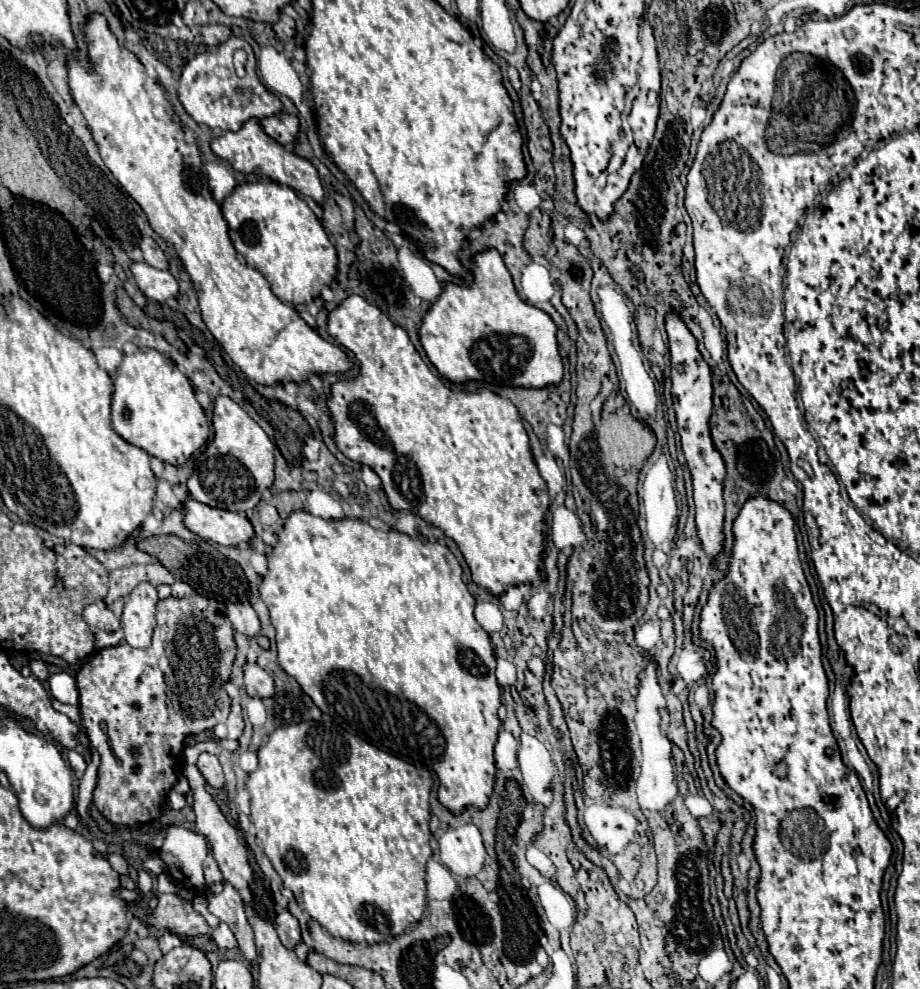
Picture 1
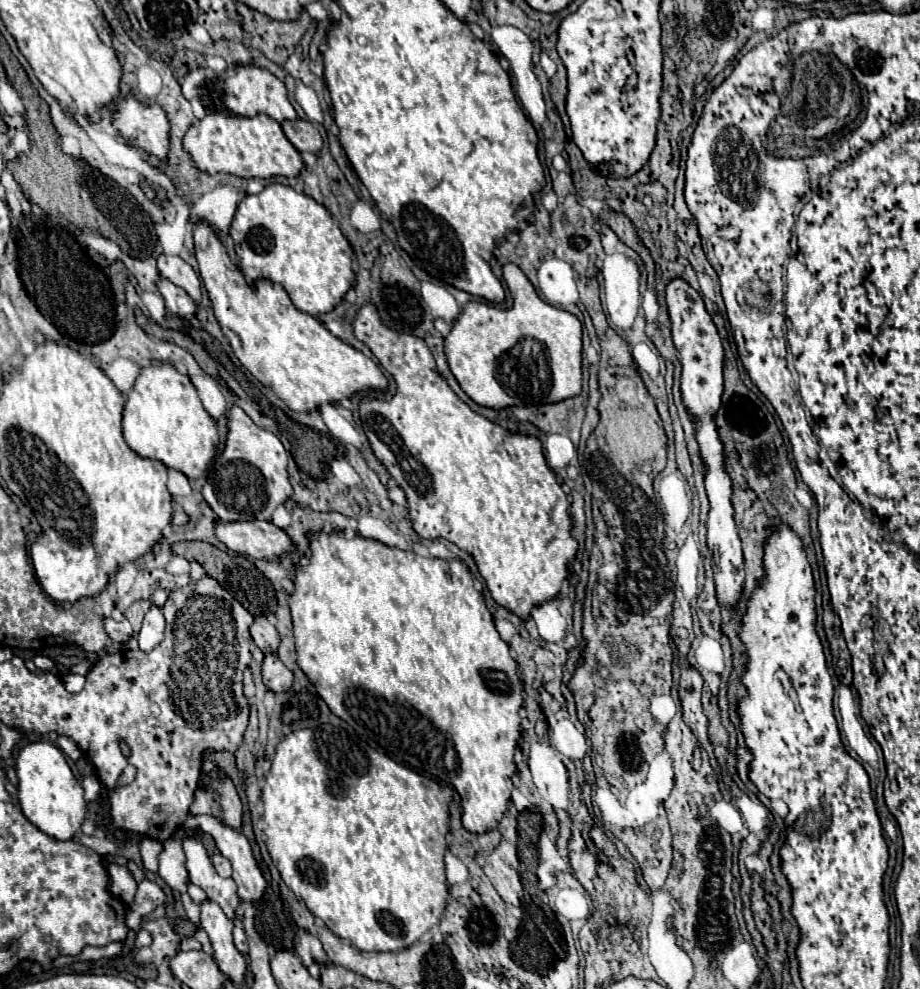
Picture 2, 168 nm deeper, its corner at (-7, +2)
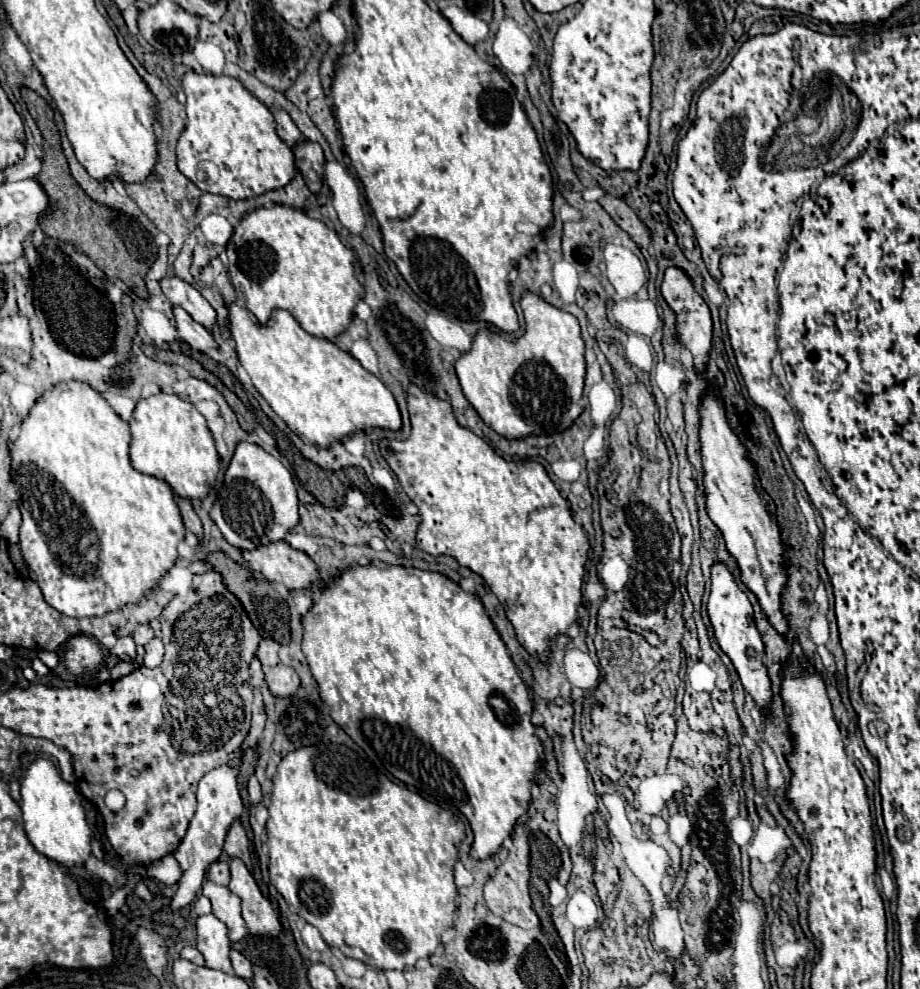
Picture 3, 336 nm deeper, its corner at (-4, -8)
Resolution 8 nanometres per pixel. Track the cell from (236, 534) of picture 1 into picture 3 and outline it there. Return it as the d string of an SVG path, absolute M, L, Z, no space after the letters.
M282 540L276 544L260 544L260 548L254 550L242 550L242 558L270 582L282 584L288 590L310 588L310 584L318 578L316 564L310 556Z

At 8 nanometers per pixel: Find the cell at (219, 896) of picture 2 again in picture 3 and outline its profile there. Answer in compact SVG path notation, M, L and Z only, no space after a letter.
M206 882L202 894L208 896L212 902L212 914L226 924L230 940L232 942L242 940L248 934L248 928L240 914L240 898L232 894L226 886L220 886L214 882Z

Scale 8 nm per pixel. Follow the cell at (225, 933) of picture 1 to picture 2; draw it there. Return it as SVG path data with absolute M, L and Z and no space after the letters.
M237 922L237 924L235 924L235 930L233 930L233 940L235 940L235 948L237 948L241 954L247 954L247 938L245 938L243 924L241 924L241 922Z

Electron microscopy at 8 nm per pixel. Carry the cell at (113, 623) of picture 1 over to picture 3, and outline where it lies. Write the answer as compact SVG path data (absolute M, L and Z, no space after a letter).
M120 636L110 652L116 654L120 660L130 662L130 660L136 658L136 644L134 644L134 640L130 636Z

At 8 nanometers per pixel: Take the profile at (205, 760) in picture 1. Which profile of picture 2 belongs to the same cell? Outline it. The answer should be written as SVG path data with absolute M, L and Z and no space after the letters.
M213 778L211 780L211 790L197 789L189 812L192 815L211 814L217 820L221 820L225 826L229 826L233 830L241 830L241 800L239 800L237 790L235 790L235 786L233 786L233 782L229 778L223 780L223 782L219 782L217 778Z

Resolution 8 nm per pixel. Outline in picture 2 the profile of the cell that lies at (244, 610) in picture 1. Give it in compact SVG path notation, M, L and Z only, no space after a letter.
M255 618L251 624L251 636L259 648L269 648L271 652L277 652L279 646L279 632L267 618Z

